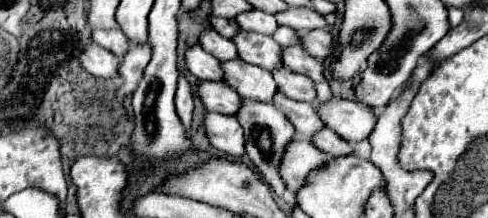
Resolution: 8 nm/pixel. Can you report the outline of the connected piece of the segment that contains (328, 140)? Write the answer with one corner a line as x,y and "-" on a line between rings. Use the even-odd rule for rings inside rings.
321,129
319,133
315,133
315,137
311,137
313,145
321,151
325,151
331,157
341,157
341,155
349,155
353,153
353,149
349,147
347,141
343,141
337,133
333,133
331,129

